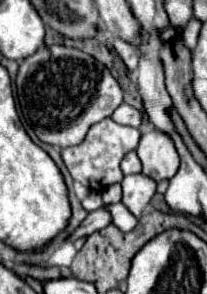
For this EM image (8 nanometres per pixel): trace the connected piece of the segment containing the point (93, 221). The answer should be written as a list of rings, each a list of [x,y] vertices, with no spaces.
[[[103,205],[103,207],[99,207],[97,211],[91,211],[91,213],[87,215],[87,219],[81,223],[81,227],[75,231],[73,241],[75,241],[75,239],[79,239],[79,237],[85,237],[85,235],[91,235],[91,233],[93,233],[93,231],[97,231],[97,229],[107,227],[111,221],[113,221],[113,219],[111,219],[111,213],[107,211],[107,207],[105,207],[105,205]]]

